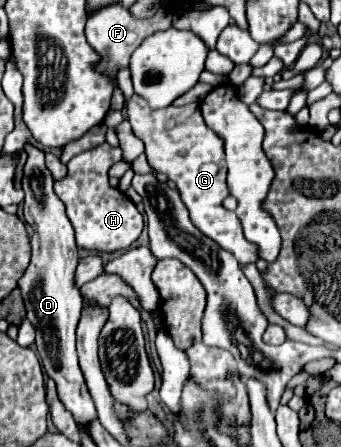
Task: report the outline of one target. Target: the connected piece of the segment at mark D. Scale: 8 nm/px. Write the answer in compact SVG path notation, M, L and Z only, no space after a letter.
M30 142L24 144L24 152L28 154L28 160L24 164L24 176L22 176L22 190L26 194L26 198L24 198L24 220L32 230L32 260L30 260L30 266L26 268L24 276L20 278L18 286L22 290L22 300L24 300L24 306L26 306L26 320L30 320L30 324L36 328L36 348L38 348L38 356L42 360L42 366L44 366L46 374L56 382L58 398L72 412L78 426L82 426L82 424L94 420L96 412L94 412L94 402L90 400L90 392L86 388L84 376L82 376L80 366L78 366L78 356L76 356L76 326L78 326L80 308L82 308L82 298L78 296L78 288L74 286L74 270L76 270L76 264L78 264L78 248L74 244L74 230L72 230L72 224L66 216L64 204L52 190L54 178L44 164L44 152Z

